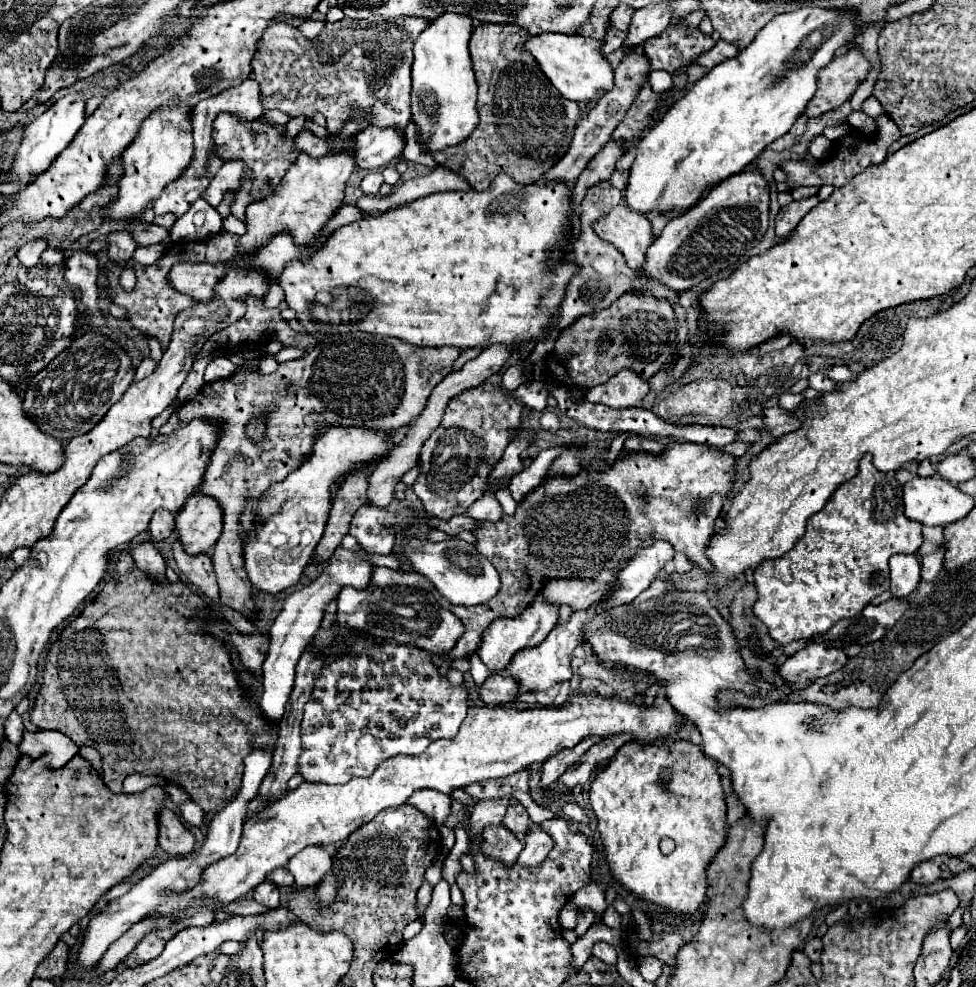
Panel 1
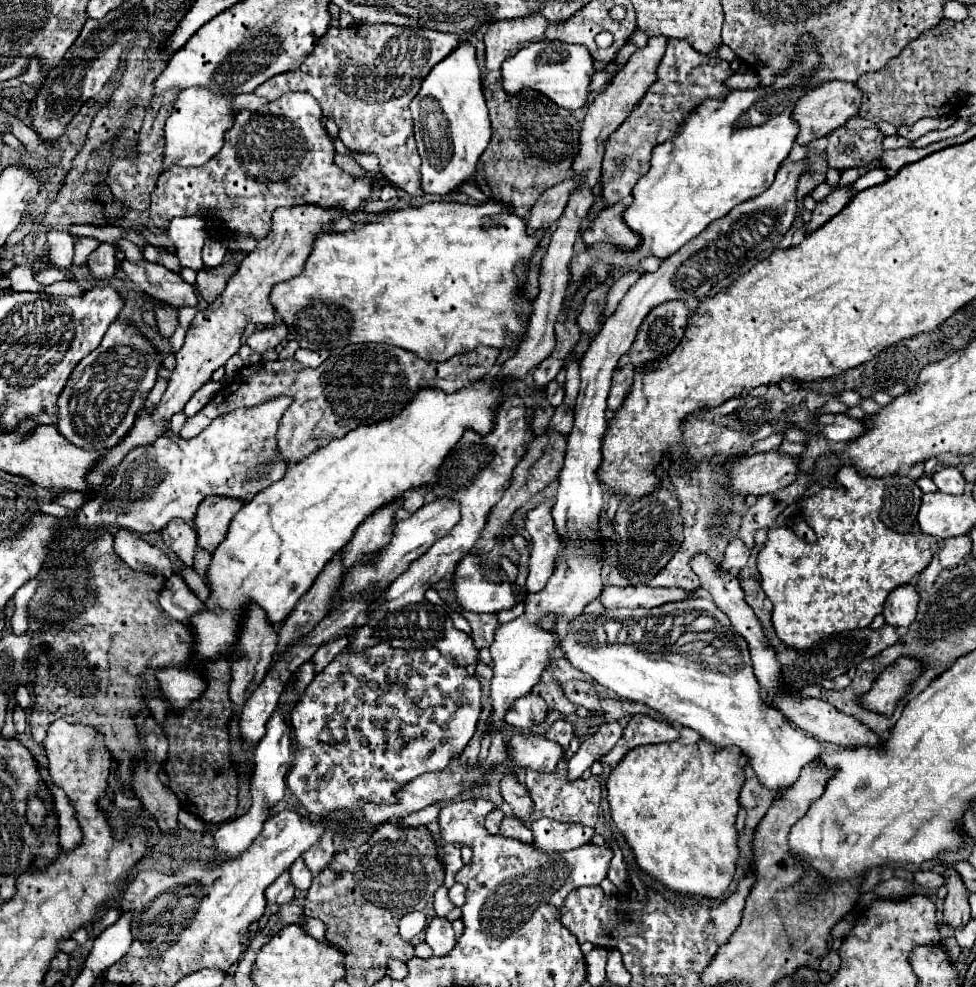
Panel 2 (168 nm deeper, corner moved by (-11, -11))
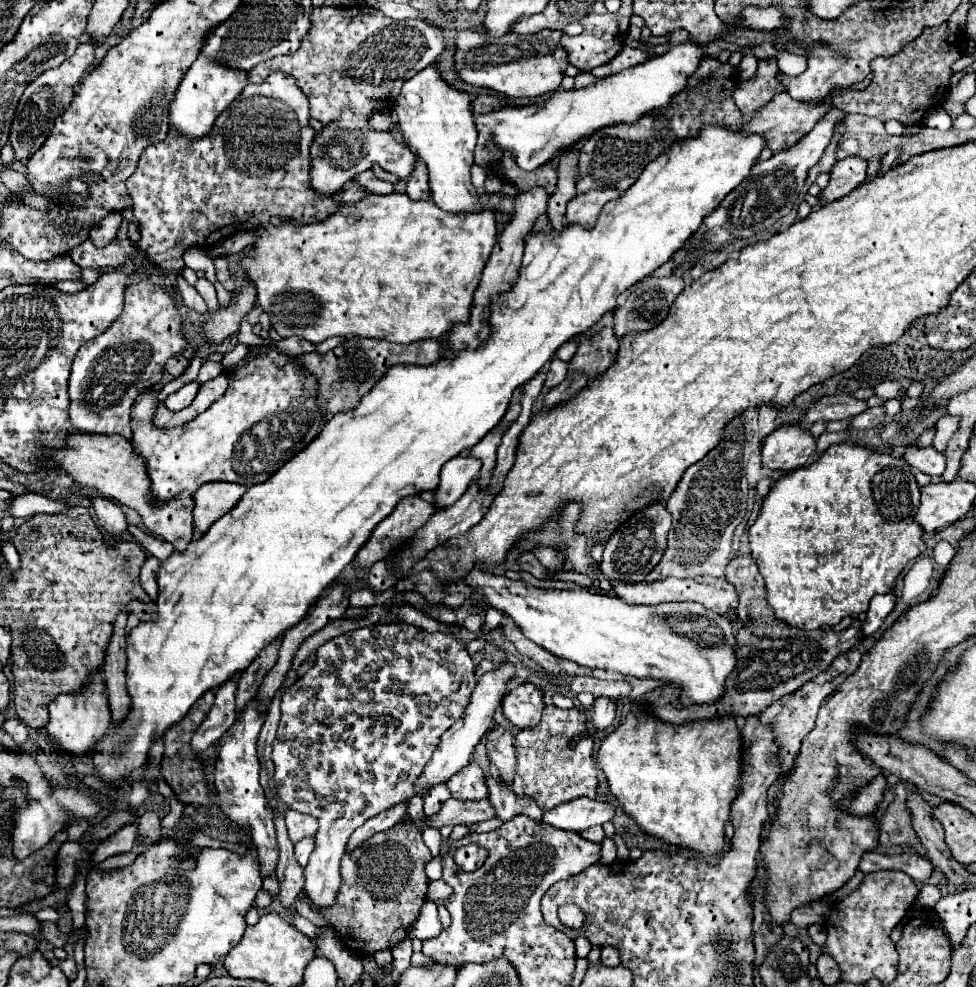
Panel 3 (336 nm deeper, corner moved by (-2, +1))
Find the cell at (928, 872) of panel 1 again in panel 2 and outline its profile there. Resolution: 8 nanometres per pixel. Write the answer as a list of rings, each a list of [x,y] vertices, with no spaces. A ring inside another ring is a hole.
[[[918,870],[914,872],[914,880],[922,886],[922,888],[928,888],[928,890],[936,890],[944,884],[944,876],[938,874],[938,872],[924,872],[924,870]]]

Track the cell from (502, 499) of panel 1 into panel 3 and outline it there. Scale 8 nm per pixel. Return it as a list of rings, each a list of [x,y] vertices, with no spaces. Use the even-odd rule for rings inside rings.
[[[535,548],[533,554],[546,569],[563,570],[562,560],[552,548]]]

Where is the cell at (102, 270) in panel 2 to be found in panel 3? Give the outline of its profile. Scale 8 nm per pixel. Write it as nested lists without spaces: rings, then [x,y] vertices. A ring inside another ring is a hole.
[[[121,214],[103,218],[99,224],[95,224],[95,228],[91,228],[91,232],[89,232],[89,240],[91,240],[97,248],[107,246],[109,242],[115,240],[115,234],[117,234],[117,230],[119,230],[121,220],[123,220]]]

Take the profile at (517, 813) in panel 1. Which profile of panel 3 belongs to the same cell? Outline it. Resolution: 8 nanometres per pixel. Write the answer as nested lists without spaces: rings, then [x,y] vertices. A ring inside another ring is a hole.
[[[493,726],[487,734],[487,756],[491,764],[497,768],[499,780],[511,786],[515,778],[515,748],[513,748],[513,732],[503,726]]]

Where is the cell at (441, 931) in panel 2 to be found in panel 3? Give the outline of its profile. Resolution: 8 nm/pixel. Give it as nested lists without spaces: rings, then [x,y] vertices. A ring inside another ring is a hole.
[[[427,900],[421,908],[421,914],[417,918],[417,922],[411,926],[409,930],[409,938],[419,938],[419,940],[429,940],[439,936],[439,932],[443,930],[439,918],[437,918],[437,904]]]

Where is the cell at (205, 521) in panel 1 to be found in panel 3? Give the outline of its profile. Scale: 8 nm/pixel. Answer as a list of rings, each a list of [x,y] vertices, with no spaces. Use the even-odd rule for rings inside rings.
[[[211,482],[203,484],[195,494],[195,528],[205,534],[215,520],[219,520],[225,512],[229,512],[239,498],[245,494],[245,488],[239,484],[227,484],[227,482]]]

